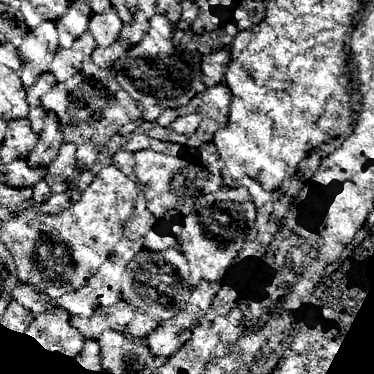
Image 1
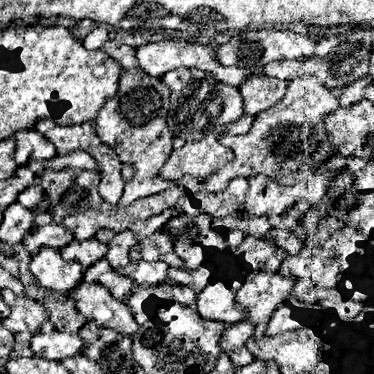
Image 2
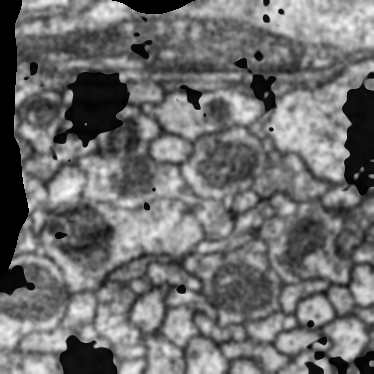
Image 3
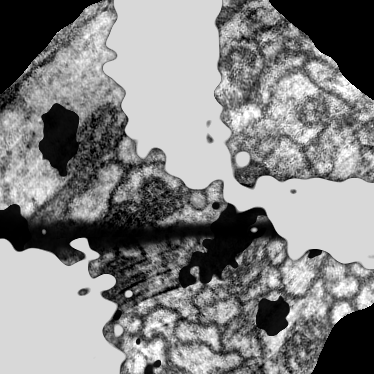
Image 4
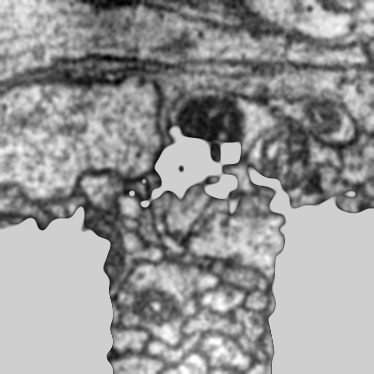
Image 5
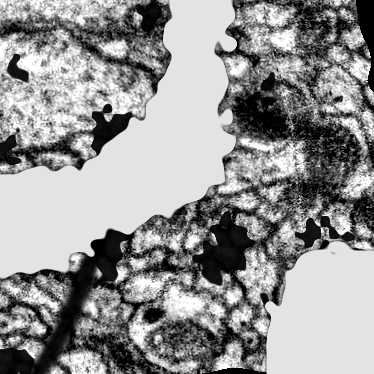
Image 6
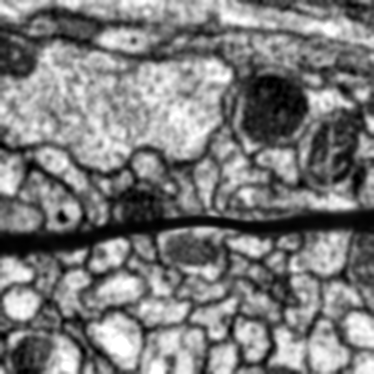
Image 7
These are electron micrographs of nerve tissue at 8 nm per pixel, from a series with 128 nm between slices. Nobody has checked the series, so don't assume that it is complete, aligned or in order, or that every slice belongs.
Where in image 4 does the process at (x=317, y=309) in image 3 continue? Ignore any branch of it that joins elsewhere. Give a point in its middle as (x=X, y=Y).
(x=162, y=323)

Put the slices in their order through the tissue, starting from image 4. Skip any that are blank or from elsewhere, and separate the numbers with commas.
4, 2, 6, 3, 1, 5, 7

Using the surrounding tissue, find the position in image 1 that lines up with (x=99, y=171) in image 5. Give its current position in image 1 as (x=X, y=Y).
(x=225, y=113)

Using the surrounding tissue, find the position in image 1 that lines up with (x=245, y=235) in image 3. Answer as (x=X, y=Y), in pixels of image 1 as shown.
(x=139, y=128)

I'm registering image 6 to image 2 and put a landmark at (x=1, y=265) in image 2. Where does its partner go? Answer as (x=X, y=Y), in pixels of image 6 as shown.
(x=36, y=283)

